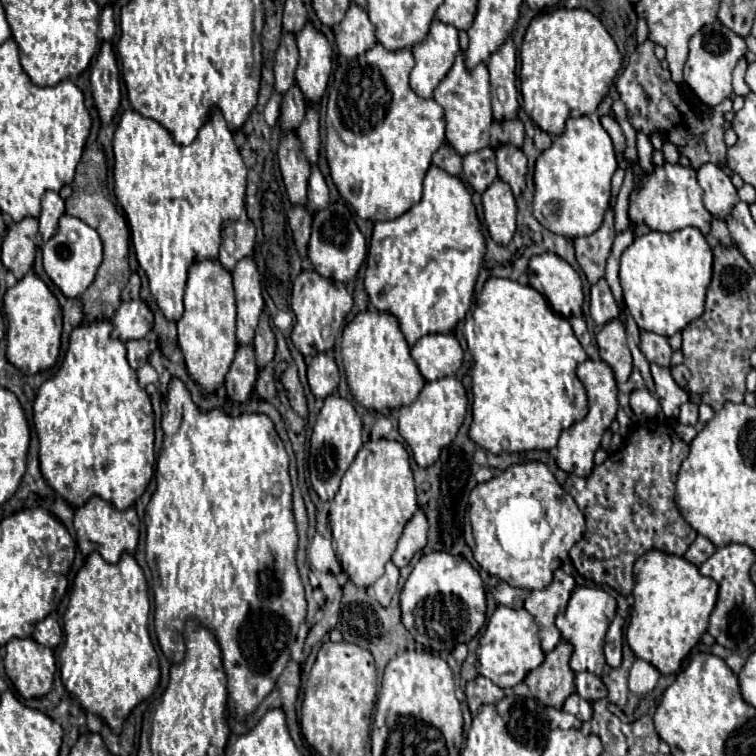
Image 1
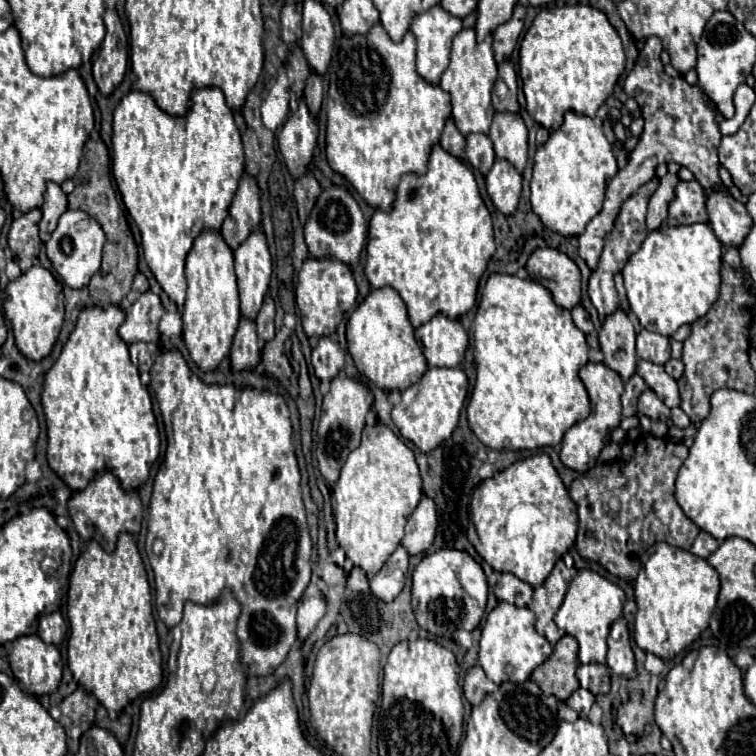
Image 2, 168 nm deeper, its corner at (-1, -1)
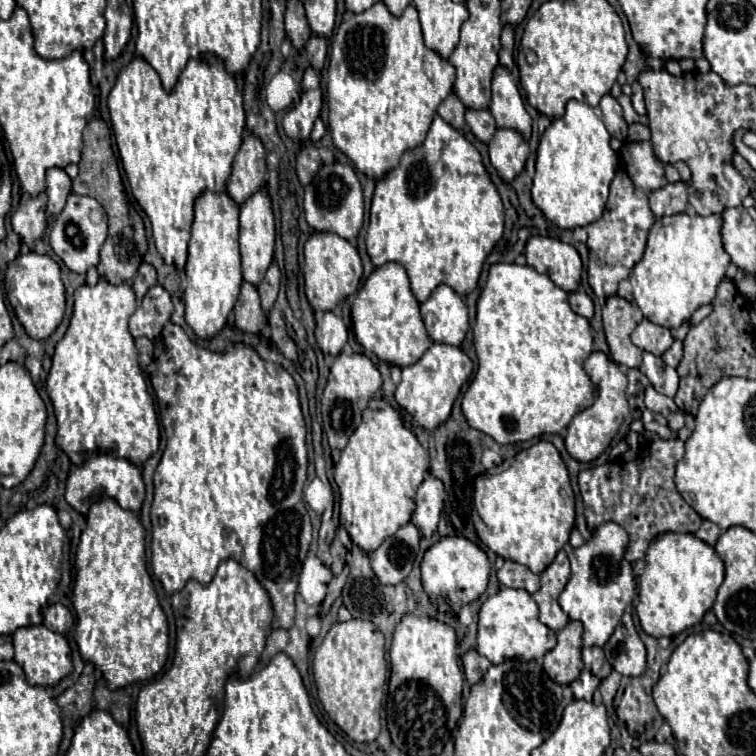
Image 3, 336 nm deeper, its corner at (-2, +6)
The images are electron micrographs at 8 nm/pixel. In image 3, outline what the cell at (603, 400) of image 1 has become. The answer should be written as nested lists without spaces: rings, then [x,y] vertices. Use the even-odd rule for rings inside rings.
[[[592,352],[590,358],[586,360],[584,364],[584,370],[586,374],[590,376],[592,384],[598,388],[596,390],[596,402],[578,412],[574,416],[574,420],[570,422],[568,430],[566,430],[566,450],[568,454],[578,460],[578,462],[592,462],[596,460],[612,442],[612,438],[616,436],[618,428],[622,426],[624,418],[628,416],[628,400],[626,400],[626,386],[628,386],[628,380],[626,380],[626,374],[620,370],[620,366],[616,362],[612,362],[604,352]]]

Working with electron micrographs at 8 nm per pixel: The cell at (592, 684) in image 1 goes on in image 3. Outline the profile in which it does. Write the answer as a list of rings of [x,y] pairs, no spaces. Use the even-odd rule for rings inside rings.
[[[600,647],[583,648],[582,661],[584,668],[594,674],[594,676],[598,676],[600,680],[606,678],[612,672],[612,666],[608,664],[604,651]]]

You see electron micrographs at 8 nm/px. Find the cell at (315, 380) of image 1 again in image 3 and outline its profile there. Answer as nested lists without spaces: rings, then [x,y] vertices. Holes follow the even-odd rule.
[[[324,312],[316,324],[316,344],[322,354],[338,356],[348,340],[348,328],[334,312]]]

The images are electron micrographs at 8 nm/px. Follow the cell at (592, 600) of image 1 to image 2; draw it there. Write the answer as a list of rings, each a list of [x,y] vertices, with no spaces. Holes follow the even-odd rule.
[[[579,569],[577,575],[571,579],[565,601],[555,615],[555,623],[567,635],[573,635],[577,639],[581,663],[605,663],[607,635],[613,621],[621,617],[625,599],[625,591],[617,583],[609,581],[593,569]]]

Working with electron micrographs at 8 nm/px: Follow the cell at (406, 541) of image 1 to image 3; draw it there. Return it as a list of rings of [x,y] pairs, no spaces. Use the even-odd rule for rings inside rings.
[[[426,478],[416,496],[416,510],[412,514],[412,524],[418,528],[420,538],[430,538],[436,532],[438,518],[444,502],[444,484],[438,478]]]

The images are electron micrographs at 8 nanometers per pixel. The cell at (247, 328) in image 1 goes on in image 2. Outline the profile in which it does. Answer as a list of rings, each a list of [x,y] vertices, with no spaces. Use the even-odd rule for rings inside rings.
[[[255,229],[235,249],[235,273],[239,283],[241,313],[249,319],[257,317],[269,287],[273,263],[263,229]]]

